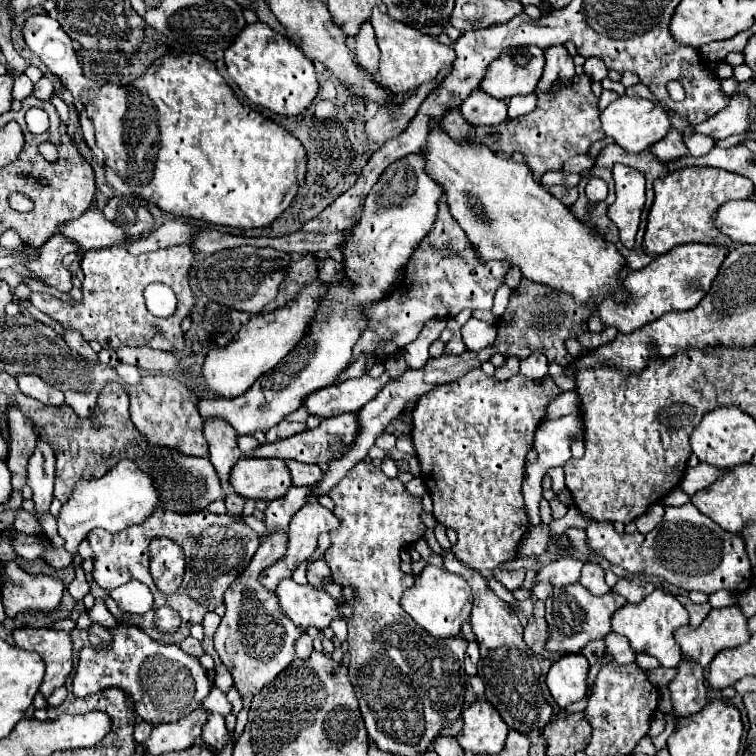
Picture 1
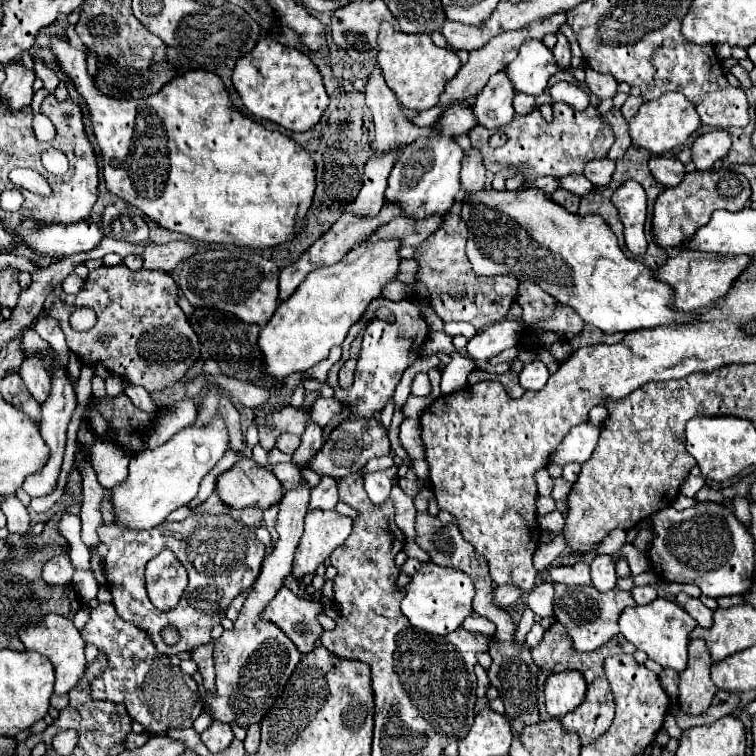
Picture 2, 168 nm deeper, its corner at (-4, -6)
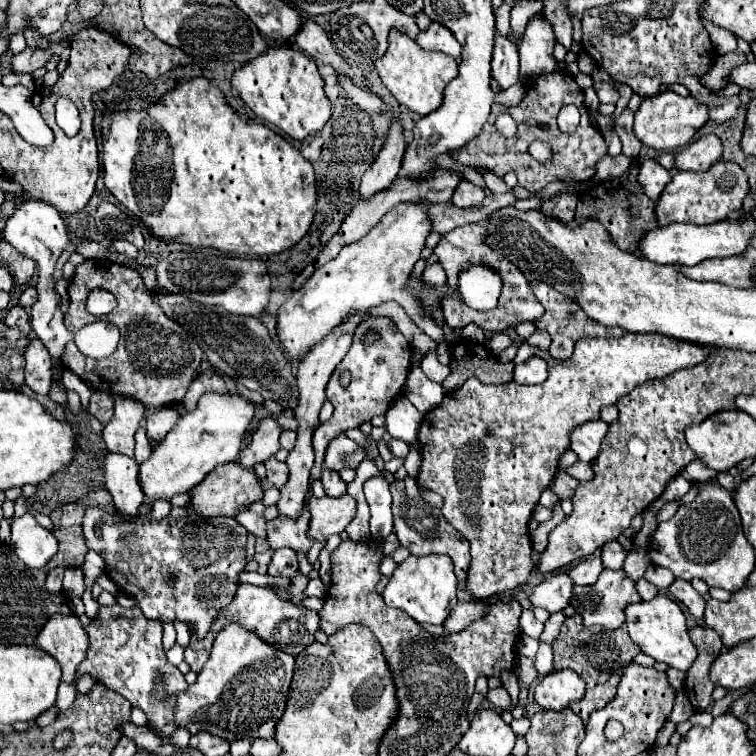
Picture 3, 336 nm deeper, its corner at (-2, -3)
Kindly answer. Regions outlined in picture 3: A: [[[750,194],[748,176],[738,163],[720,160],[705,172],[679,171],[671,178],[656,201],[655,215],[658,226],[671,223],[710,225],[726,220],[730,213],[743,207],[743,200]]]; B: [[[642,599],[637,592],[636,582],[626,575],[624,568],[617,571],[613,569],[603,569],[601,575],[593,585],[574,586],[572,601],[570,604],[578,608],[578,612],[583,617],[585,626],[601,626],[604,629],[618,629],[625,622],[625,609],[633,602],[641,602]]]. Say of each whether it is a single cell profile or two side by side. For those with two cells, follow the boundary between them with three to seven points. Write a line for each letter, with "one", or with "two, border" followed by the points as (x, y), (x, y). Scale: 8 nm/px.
A: one
B: one

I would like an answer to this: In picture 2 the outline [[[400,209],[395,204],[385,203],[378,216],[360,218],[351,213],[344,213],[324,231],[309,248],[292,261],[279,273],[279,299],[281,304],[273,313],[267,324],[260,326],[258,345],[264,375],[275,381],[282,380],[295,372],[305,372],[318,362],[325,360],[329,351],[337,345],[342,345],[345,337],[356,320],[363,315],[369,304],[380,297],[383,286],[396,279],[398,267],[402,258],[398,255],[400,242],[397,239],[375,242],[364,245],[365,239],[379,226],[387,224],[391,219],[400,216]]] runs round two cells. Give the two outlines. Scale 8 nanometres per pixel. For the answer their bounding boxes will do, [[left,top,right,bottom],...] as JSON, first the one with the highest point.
[[279,203,400,301],[258,239,402,381]]

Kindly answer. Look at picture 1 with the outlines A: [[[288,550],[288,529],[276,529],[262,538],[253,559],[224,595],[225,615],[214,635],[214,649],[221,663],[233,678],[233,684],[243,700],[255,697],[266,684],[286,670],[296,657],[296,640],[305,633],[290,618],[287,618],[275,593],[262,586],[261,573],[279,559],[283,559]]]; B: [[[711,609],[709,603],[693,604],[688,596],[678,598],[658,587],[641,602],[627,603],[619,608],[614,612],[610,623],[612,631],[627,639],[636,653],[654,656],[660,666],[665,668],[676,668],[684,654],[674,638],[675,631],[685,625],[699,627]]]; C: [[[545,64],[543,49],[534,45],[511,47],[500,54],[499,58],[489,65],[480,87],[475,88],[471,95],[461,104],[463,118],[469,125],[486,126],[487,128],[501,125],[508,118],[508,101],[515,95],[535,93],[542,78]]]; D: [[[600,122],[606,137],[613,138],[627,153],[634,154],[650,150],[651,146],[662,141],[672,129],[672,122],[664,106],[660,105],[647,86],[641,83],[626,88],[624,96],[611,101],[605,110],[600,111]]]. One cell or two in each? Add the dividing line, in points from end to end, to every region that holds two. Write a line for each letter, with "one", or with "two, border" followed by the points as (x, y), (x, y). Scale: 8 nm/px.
A: one
B: two, border (679, 598), (681, 605), (689, 616), (688, 624)
C: two, border (479, 88), (494, 97), (507, 101)
D: two, border (625, 95), (645, 97), (657, 103)

